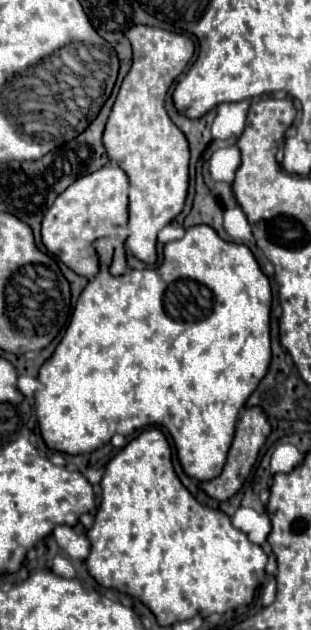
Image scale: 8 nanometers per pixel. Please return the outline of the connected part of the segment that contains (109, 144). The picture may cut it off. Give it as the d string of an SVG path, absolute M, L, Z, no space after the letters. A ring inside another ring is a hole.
M135 25L125 37L133 47L133 61L105 123L103 147L111 163L119 165L129 177L125 249L143 263L155 263L157 233L181 213L189 181L187 139L169 119L163 103L169 85L183 73L195 47L185 35L147 25Z

